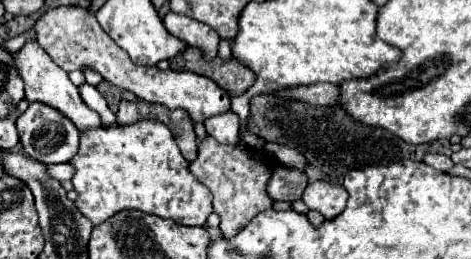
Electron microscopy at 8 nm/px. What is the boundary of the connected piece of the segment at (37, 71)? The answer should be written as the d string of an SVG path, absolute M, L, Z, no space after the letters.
M28 41L18 53L16 53L16 67L20 71L20 77L24 79L26 85L26 99L30 103L34 101L42 101L54 109L58 109L64 117L68 117L78 131L88 131L92 127L100 127L100 115L96 111L92 111L80 97L78 87L68 79L68 73L62 71L48 55L46 51L36 43L36 41Z

